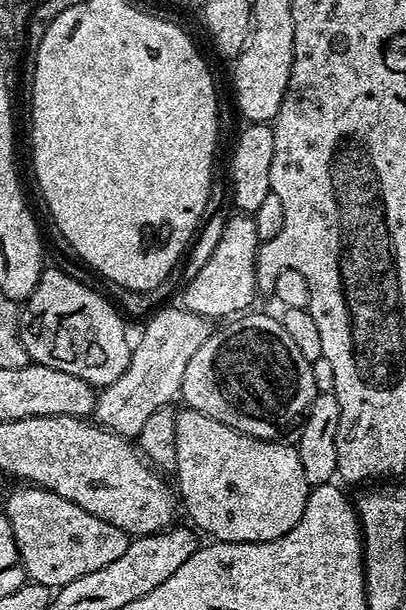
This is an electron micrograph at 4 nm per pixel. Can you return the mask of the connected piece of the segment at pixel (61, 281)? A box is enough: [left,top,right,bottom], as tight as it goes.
[22,269,133,388]

